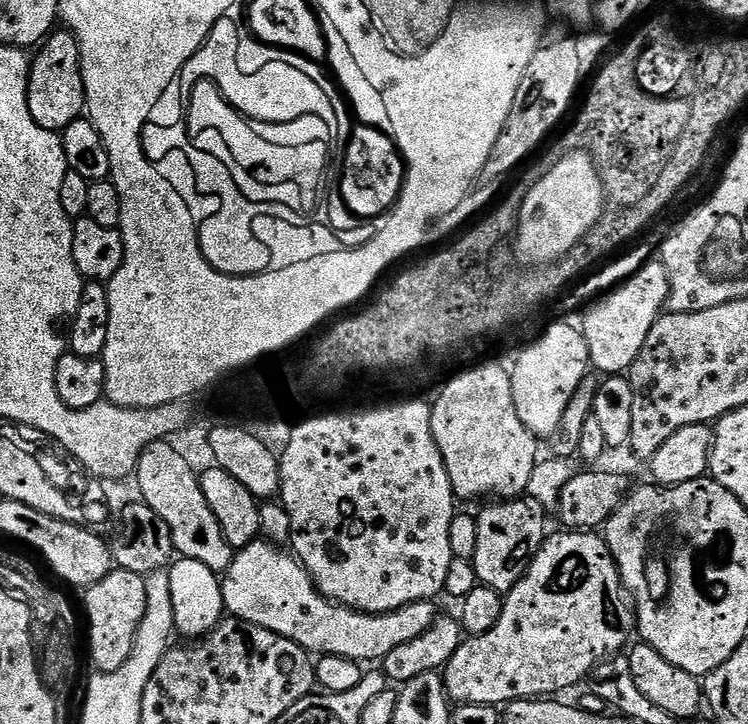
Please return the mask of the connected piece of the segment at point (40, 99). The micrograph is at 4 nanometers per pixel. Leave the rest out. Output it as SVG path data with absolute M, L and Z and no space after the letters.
M56 30L35 49L35 52L30 60L32 69L28 75L30 114L34 122L42 126L42 130L63 133L64 128L70 126L70 122L81 119L86 112L78 42L72 32Z

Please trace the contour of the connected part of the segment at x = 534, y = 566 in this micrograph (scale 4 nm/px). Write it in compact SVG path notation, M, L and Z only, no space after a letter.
M559 530L547 537L541 544L538 551L533 554L528 562L528 569L524 571L524 577L515 584L513 588L504 596L504 605L502 606L502 618L498 618L498 626L494 630L486 630L486 634L481 636L468 636L459 646L450 658L450 662L445 664L442 669L444 677L444 689L448 691L449 697L456 704L494 704L497 706L507 706L513 700L526 700L529 698L548 698L553 694L560 694L563 688L572 688L600 659L611 657L619 653L620 647L624 643L629 643L628 635L634 632L634 612L631 607L620 604L622 597L622 585L620 583L620 571L614 562L614 558L608 549L608 543L605 542L603 535L597 534L592 530Z

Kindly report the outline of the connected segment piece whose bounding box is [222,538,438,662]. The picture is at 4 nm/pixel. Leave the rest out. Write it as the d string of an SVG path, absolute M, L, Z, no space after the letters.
M263 538L239 549L233 555L232 565L222 576L224 607L235 619L274 630L274 634L290 638L309 654L341 656L357 662L380 662L390 650L398 650L402 642L418 638L418 634L430 627L438 615L432 600L410 602L398 610L377 616L356 612L323 596L304 565L295 555L285 552Z

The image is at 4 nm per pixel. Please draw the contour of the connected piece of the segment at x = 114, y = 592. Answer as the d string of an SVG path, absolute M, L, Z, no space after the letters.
M113 567L97 584L87 585L84 612L88 615L88 648L101 672L113 672L130 658L142 614L146 614L146 582L130 570Z

